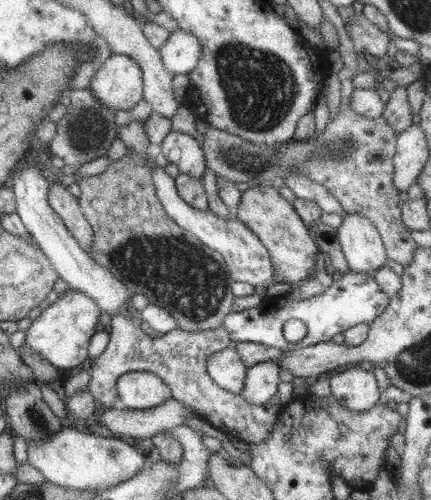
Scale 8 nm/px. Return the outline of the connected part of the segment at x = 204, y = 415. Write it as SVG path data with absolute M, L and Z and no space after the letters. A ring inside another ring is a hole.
M131 304L111 316L107 327L108 343L103 352L92 361L87 390L93 400L99 400L105 409L119 406L115 388L117 380L127 372L146 371L155 374L169 388L171 399L185 405L191 413L219 432L249 444L258 444L269 438L279 417L280 407L270 403L251 406L240 395L216 386L207 375L207 359L214 352L227 347L230 340L225 328L219 325L211 330L185 332L176 326L169 332L169 342L153 342L153 338L141 331L141 321L139 311L132 308Z

